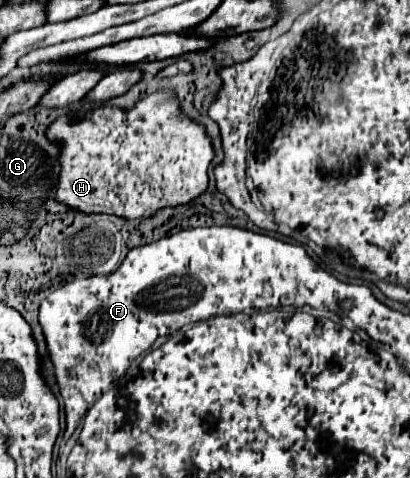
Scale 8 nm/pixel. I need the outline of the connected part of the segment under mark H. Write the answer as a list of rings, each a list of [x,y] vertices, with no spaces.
[[[156,91],[142,97],[130,109],[100,105],[84,115],[62,115],[46,129],[46,139],[60,143],[60,173],[54,201],[86,215],[108,213],[122,219],[152,217],[164,207],[188,205],[208,189],[208,167],[214,159],[212,139],[204,125],[180,109],[176,91]]]

